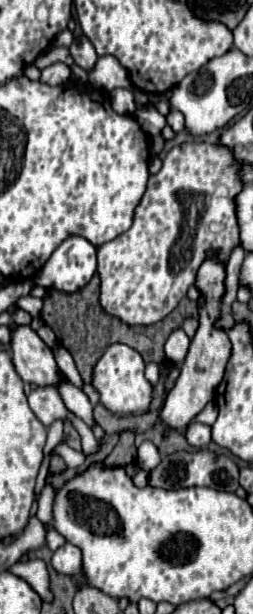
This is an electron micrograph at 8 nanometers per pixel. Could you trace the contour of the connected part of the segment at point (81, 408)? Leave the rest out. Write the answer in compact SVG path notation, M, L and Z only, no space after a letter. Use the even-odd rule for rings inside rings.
M62 383L62 385L58 385L58 387L60 387L60 397L62 397L64 405L66 405L74 415L78 415L80 419L84 419L88 427L92 427L92 425L94 425L92 403L88 401L86 393L80 391L78 387L74 387L72 383Z

